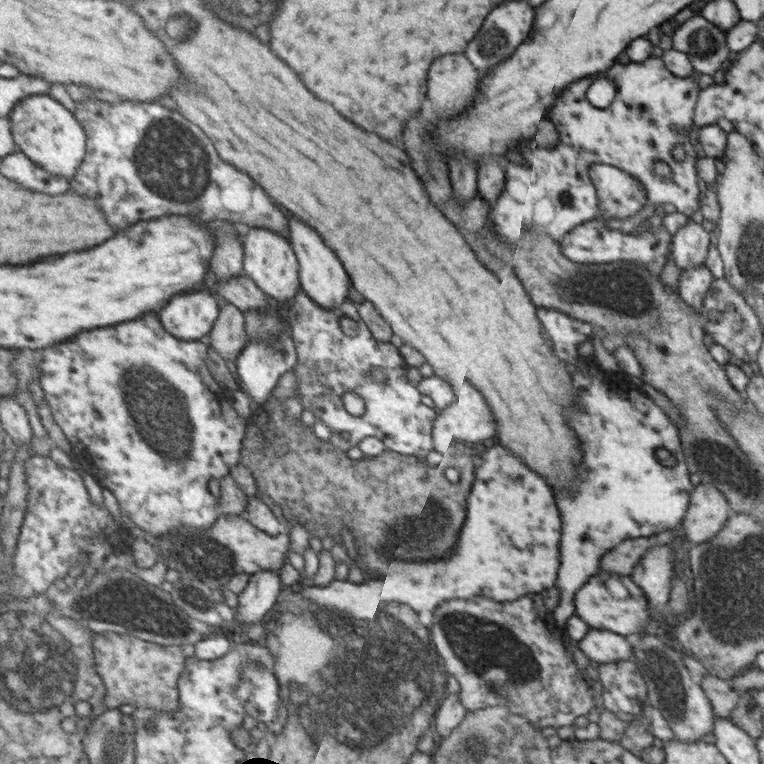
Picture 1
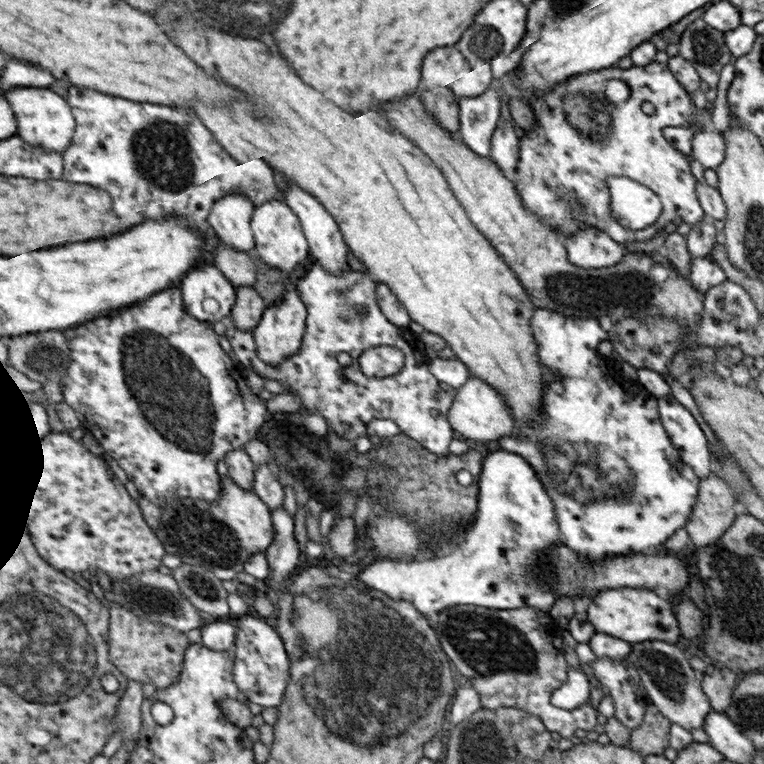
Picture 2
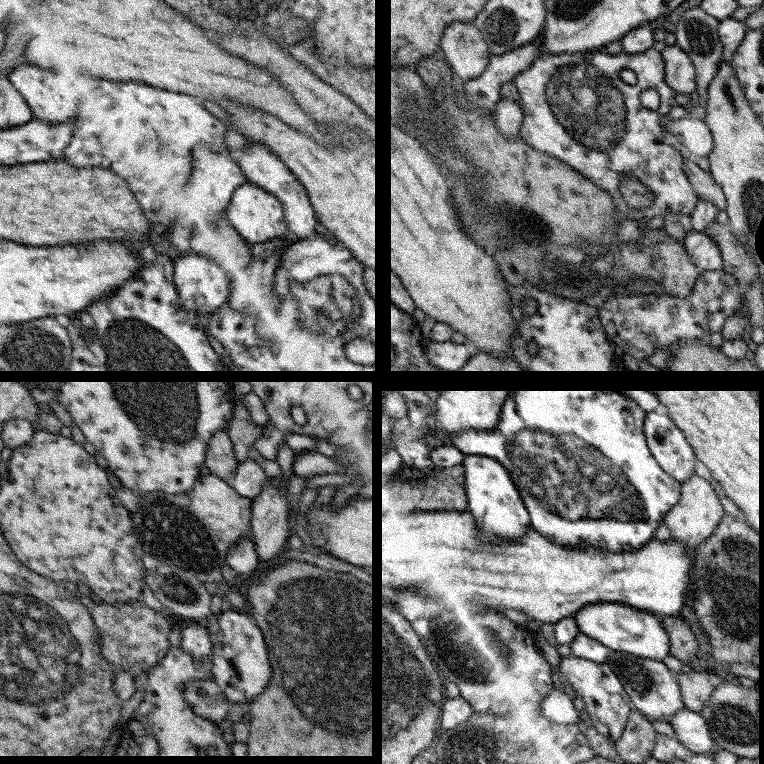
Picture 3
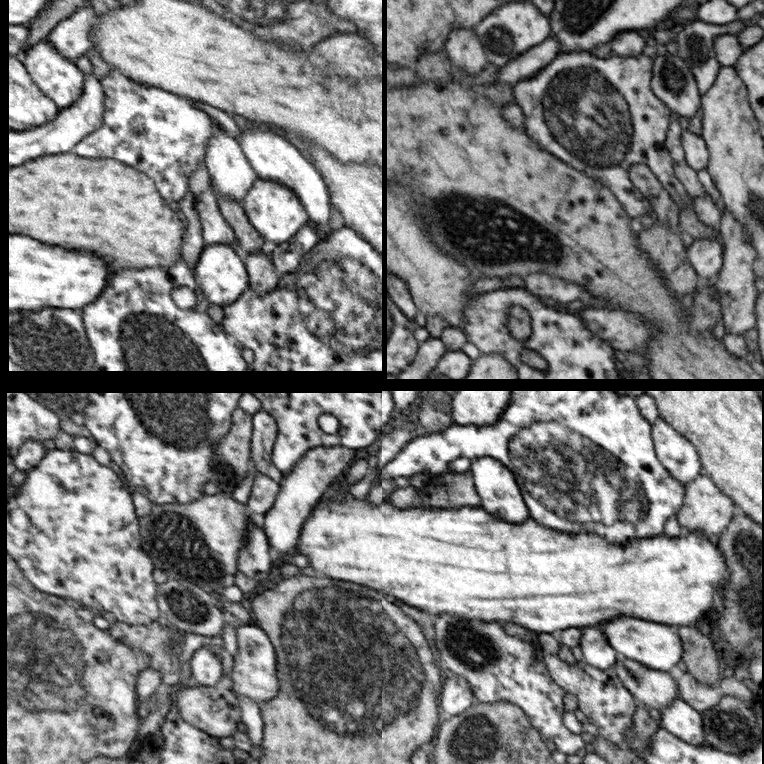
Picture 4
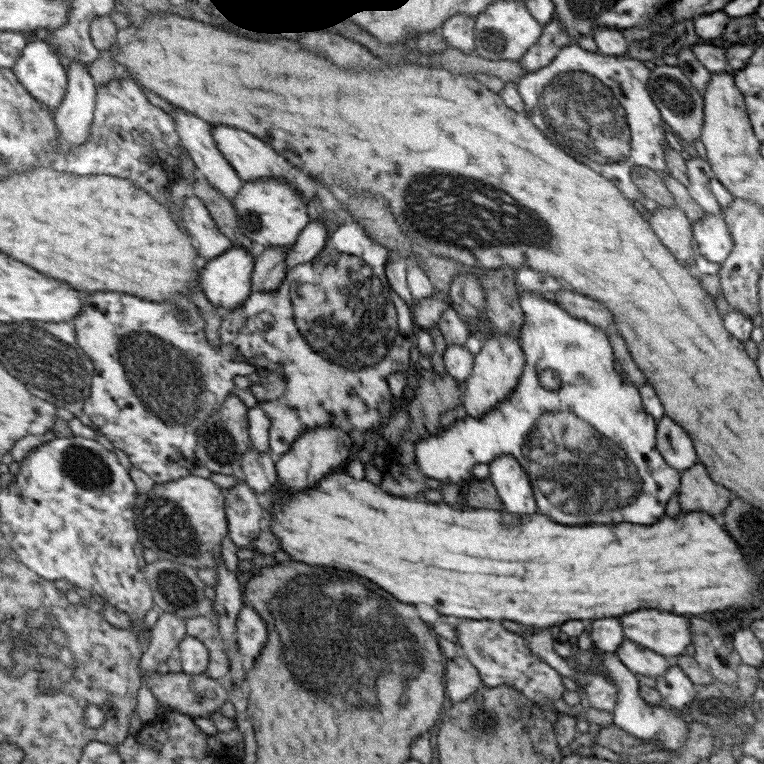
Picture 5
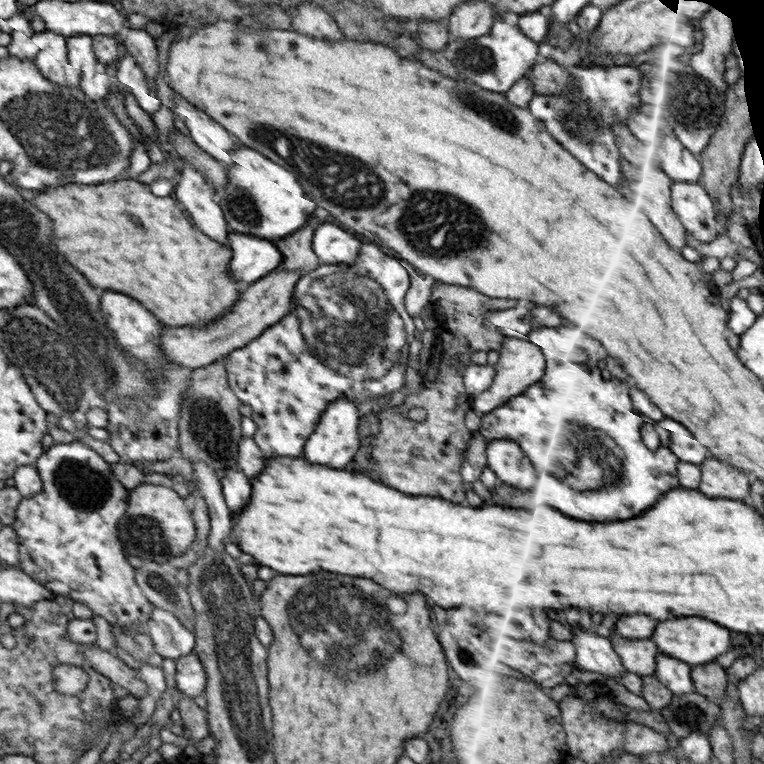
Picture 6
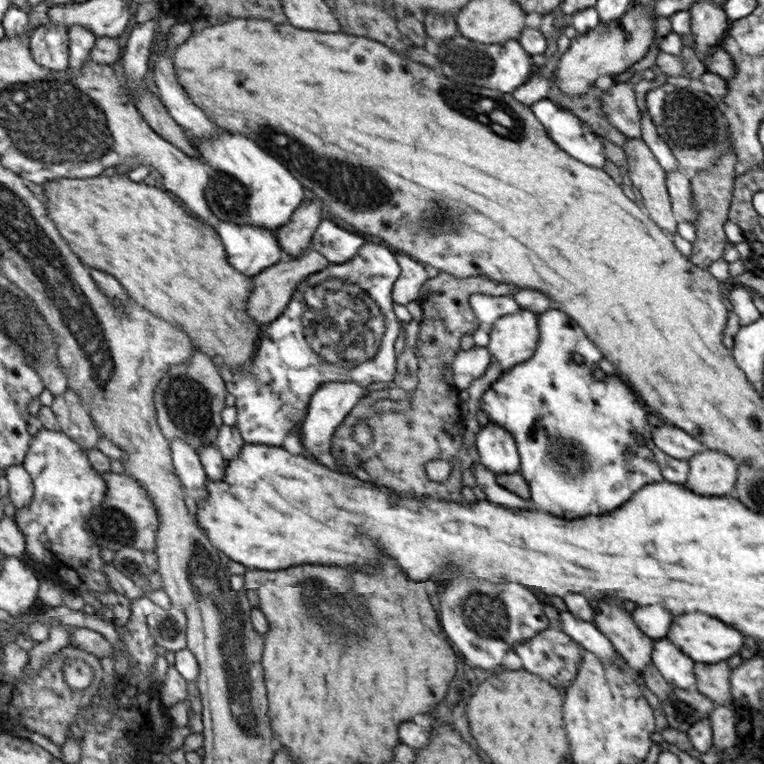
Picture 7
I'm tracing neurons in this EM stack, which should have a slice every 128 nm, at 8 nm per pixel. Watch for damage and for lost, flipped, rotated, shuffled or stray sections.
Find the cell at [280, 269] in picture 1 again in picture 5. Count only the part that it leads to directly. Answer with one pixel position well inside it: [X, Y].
[272, 212]

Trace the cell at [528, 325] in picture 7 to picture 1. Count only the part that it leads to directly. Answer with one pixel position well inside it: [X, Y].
[463, 414]

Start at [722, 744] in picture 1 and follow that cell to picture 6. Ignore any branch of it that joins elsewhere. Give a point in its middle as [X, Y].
[676, 675]

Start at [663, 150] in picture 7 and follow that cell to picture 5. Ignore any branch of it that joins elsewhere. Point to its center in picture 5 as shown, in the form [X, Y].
[699, 169]

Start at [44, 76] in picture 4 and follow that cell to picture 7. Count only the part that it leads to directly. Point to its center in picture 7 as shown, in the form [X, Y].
[51, 45]

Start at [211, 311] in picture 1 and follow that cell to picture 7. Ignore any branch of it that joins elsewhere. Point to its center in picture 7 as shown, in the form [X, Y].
[252, 250]

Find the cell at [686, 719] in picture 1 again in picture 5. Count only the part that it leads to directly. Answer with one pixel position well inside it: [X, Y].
[642, 660]

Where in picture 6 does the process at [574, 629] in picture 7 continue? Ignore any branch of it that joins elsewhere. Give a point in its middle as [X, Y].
[596, 654]

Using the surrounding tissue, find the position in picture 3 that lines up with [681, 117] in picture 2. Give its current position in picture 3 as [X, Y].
[678, 106]

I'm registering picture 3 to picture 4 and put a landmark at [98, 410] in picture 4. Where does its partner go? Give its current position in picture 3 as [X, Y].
[84, 396]

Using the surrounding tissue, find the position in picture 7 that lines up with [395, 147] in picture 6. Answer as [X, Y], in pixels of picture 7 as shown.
[399, 150]

